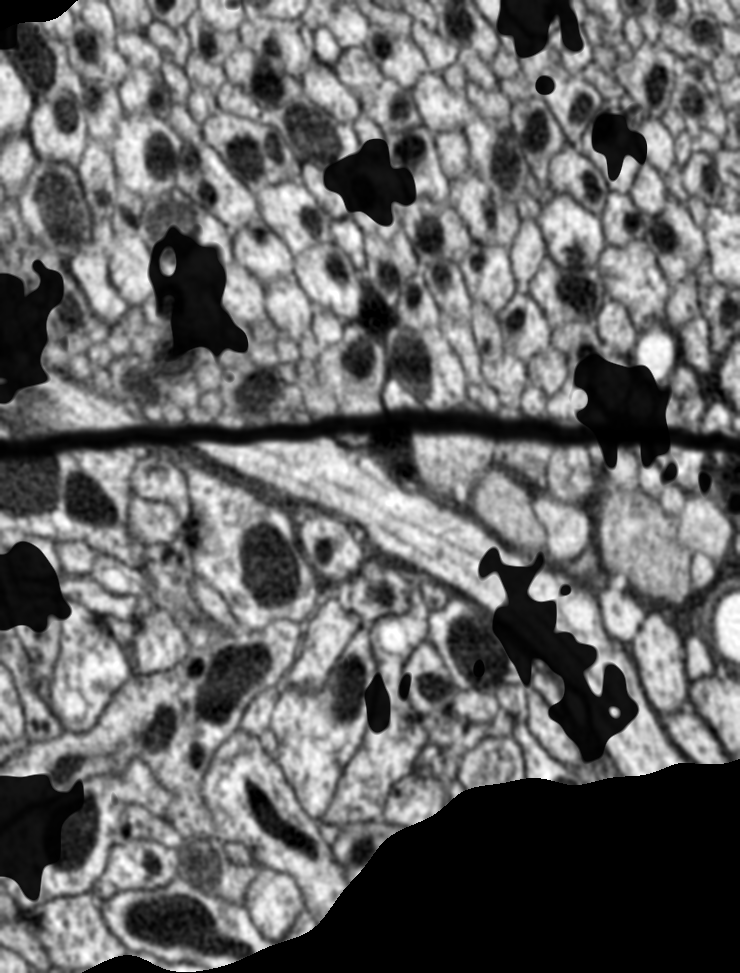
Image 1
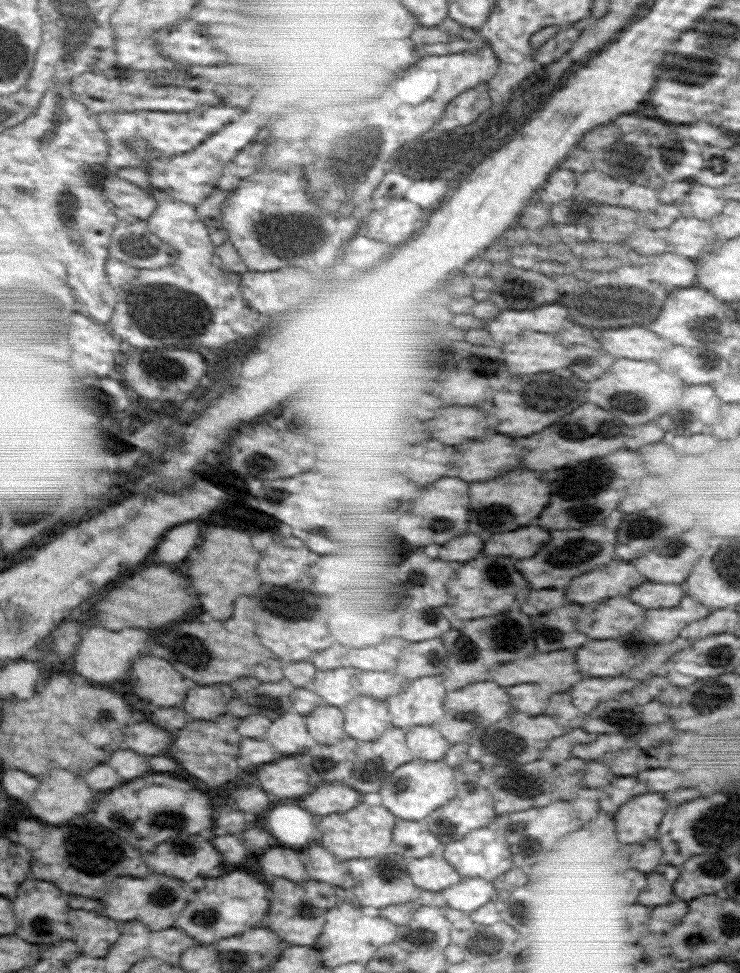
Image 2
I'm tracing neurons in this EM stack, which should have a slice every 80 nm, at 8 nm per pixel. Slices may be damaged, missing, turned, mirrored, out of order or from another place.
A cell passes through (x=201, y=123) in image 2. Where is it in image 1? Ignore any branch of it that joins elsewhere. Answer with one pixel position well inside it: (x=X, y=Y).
(x=91, y=663)

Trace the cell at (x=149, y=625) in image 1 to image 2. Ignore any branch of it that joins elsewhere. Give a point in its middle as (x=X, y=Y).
(x=128, y=197)

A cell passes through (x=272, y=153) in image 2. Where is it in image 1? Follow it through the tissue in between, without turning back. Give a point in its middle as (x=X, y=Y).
(x=76, y=557)

